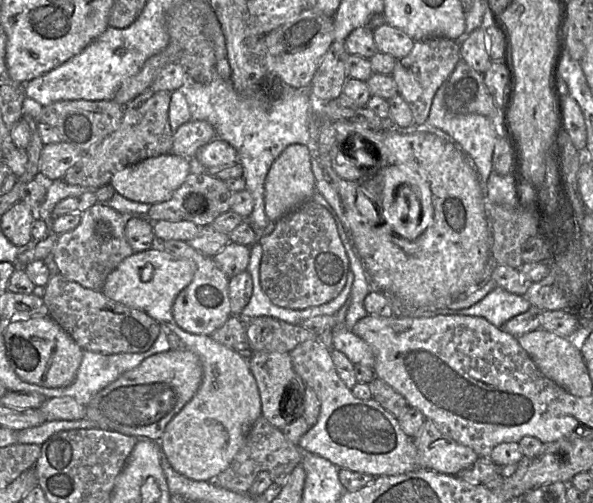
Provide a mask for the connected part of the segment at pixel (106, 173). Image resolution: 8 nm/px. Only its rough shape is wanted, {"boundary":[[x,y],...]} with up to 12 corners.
{"boundary":[[170,93],[130,101],[120,127],[62,178],[97,190],[121,169],[170,154]]}

